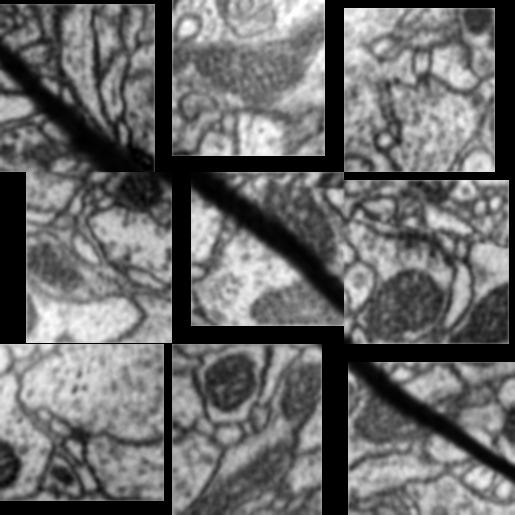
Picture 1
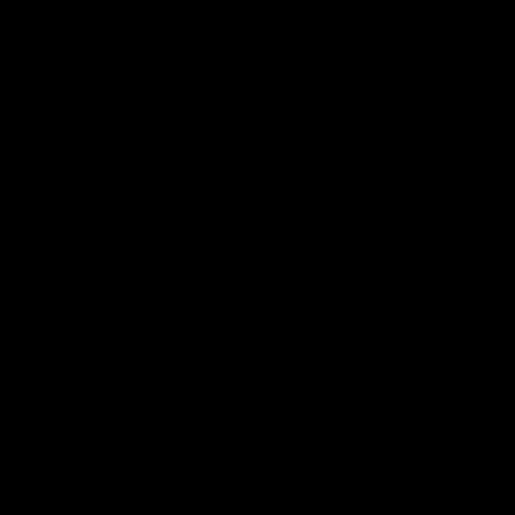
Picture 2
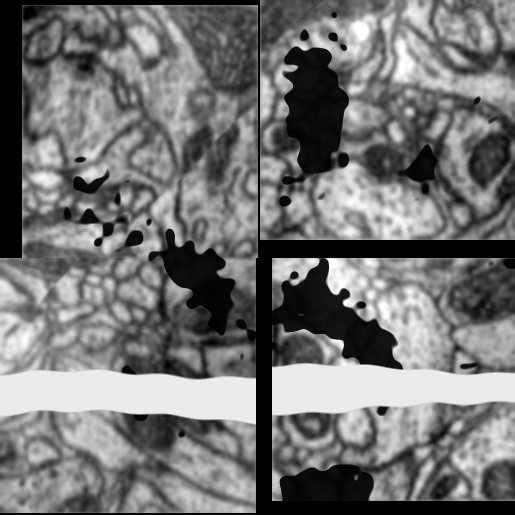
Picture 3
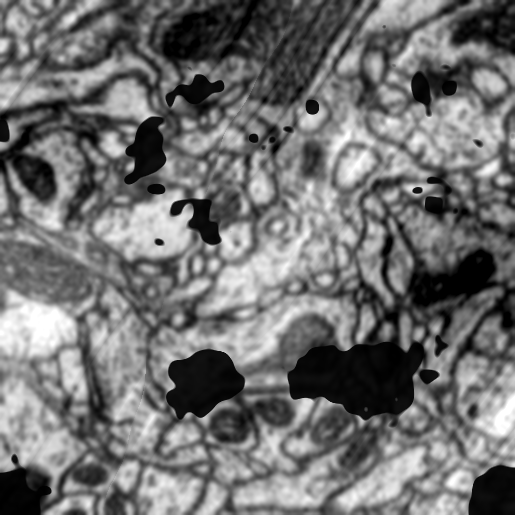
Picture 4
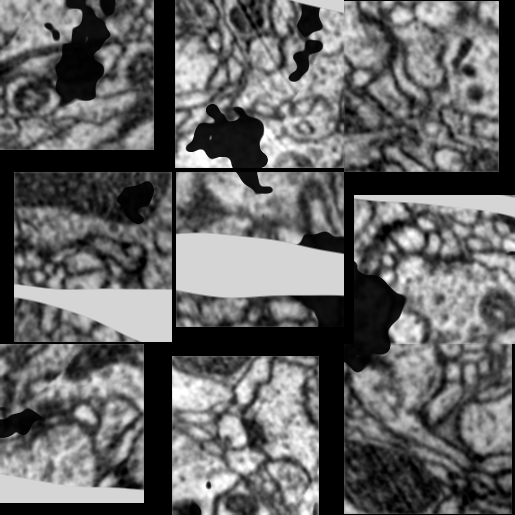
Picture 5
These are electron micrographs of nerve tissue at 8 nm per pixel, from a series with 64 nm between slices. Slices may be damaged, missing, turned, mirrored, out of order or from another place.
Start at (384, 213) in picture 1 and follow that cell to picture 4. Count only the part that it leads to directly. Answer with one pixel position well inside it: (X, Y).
(371, 205)

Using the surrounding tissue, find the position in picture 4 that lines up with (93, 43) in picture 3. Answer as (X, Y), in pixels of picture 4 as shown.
(430, 67)

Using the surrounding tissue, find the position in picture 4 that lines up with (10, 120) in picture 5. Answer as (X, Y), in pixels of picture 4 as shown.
(203, 450)

